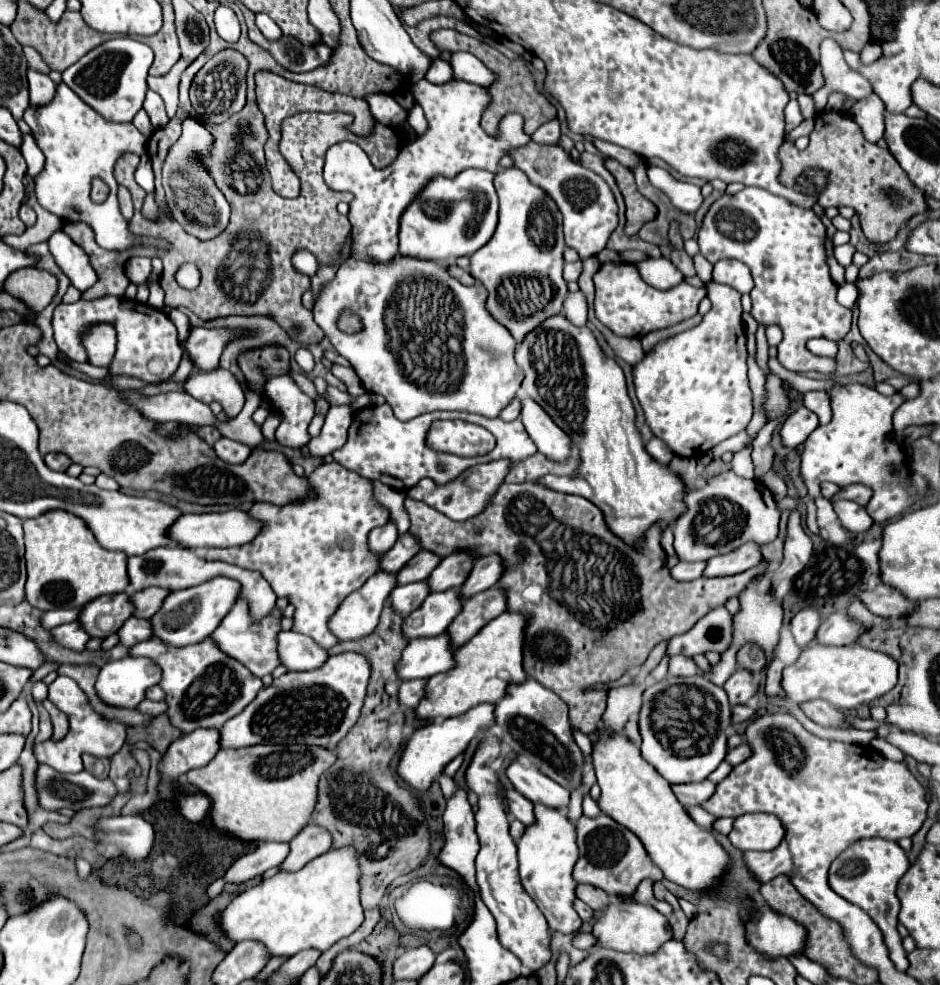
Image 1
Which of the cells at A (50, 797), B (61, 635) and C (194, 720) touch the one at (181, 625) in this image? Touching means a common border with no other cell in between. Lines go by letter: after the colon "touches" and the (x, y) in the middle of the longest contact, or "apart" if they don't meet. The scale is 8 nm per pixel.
A: apart
B: apart
C: touches (178, 646)

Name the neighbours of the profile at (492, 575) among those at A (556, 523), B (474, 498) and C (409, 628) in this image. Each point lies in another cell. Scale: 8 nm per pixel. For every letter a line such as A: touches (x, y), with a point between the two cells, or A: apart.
A: touches (501, 564)
B: apart
C: touches (459, 594)

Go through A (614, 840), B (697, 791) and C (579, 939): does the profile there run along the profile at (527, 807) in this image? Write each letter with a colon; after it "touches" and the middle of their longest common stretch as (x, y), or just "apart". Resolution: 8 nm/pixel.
A: apart
B: apart
C: apart

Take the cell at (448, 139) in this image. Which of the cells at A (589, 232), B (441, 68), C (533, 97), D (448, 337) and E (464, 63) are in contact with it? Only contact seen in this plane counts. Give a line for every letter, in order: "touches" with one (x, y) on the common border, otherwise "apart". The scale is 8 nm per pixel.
A: touches (517, 146)
B: touches (437, 83)
C: touches (482, 113)
D: touches (374, 261)
E: touches (469, 82)

